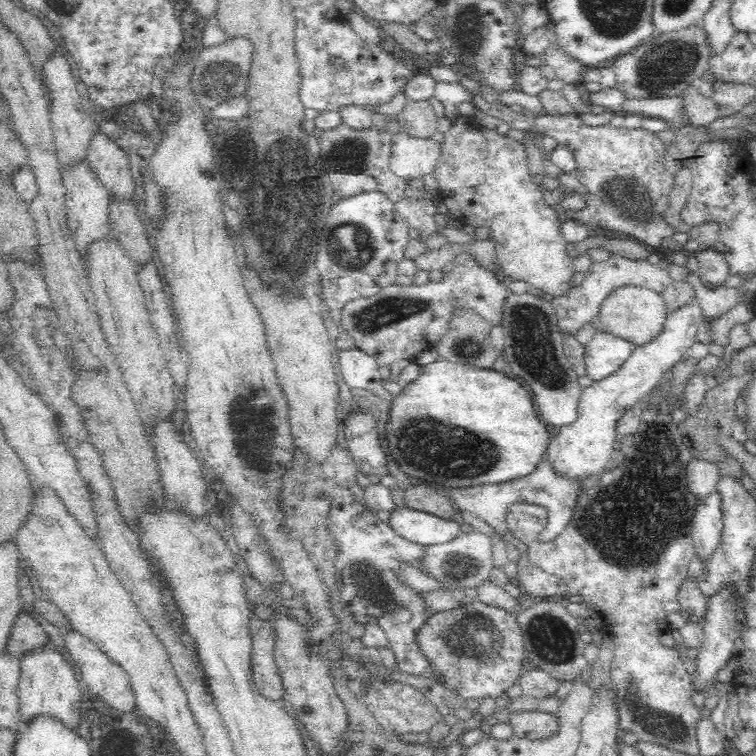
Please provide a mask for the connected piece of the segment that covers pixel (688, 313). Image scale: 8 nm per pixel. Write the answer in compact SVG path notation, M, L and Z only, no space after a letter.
M694 301L672 312L662 333L653 342L635 347L623 366L614 374L582 388L577 400L576 418L570 424L558 427L558 432L550 438L547 446L548 457L561 470L561 474L586 479L606 470L619 437L618 420L627 408L648 395L664 372L670 370L680 360L680 356L696 342L696 331L704 320L706 318L702 315L701 308Z

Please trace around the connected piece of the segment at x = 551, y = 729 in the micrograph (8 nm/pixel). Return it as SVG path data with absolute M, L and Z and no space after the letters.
M518 712L510 713L510 726L513 734L523 740L548 740L560 732L562 721L556 714L546 712Z

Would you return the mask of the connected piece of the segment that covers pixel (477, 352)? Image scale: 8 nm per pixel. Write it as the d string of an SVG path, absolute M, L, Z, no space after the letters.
M472 313L454 316L450 330L436 344L440 359L458 364L468 364L482 370L494 370L494 362L503 356L489 342L492 326Z

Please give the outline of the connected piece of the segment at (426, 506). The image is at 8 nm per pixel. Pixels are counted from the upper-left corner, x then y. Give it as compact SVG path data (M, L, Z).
M408 486L403 491L404 507L441 518L460 520L460 512L456 512L452 502L446 500L434 486Z

